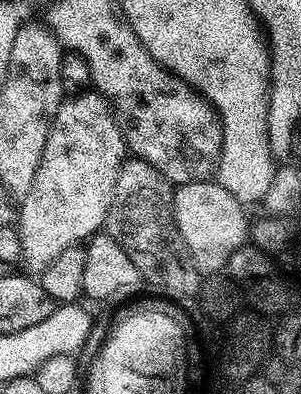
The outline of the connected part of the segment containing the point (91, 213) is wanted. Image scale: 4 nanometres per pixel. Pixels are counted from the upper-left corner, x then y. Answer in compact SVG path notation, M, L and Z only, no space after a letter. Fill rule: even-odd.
M85 90L62 99L57 113L53 115L53 124L47 134L45 149L39 162L39 170L33 179L33 185L24 193L19 204L19 233L24 263L34 270L45 268L63 250L88 241L89 237L102 231L109 218L109 207L113 201L113 191L117 185L117 175L127 156L127 145L121 131L121 125L109 103L100 92Z

